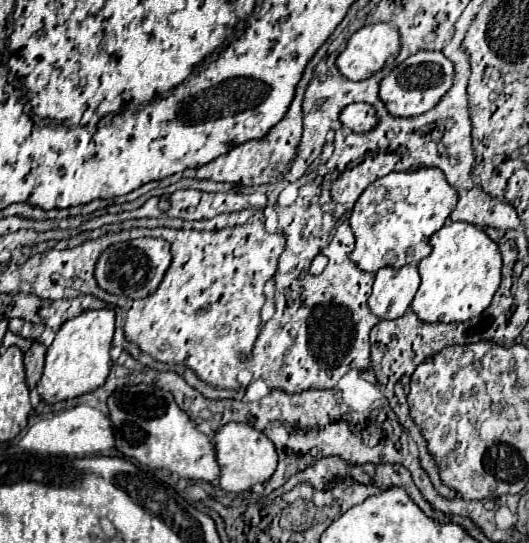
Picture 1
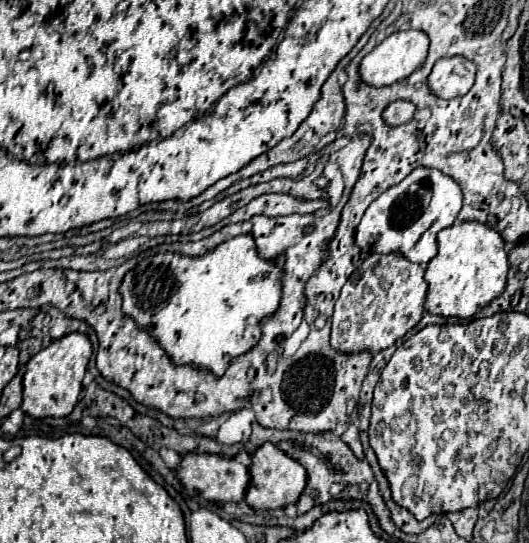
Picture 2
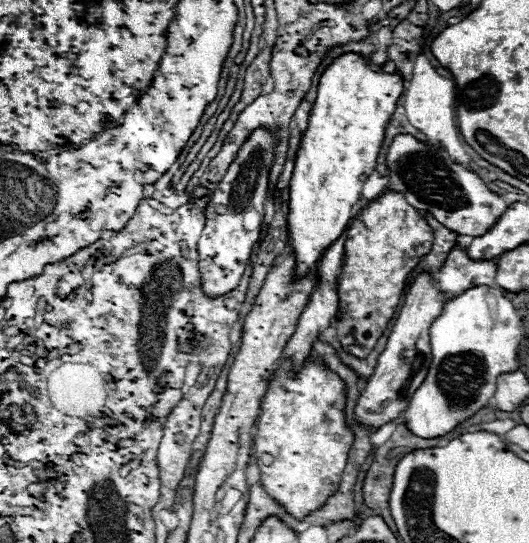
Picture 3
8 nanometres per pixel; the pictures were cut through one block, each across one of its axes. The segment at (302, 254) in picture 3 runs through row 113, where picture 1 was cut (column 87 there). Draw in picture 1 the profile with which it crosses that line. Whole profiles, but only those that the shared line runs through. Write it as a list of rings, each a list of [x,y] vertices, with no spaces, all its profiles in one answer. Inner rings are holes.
[[[86,310],[80,316],[68,320],[58,330],[52,346],[46,352],[44,374],[36,386],[40,398],[46,404],[60,400],[72,400],[82,394],[90,394],[104,386],[108,372],[112,368],[110,346],[114,336],[114,310]]]

